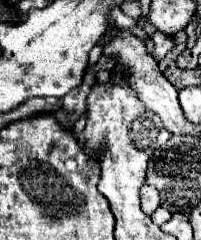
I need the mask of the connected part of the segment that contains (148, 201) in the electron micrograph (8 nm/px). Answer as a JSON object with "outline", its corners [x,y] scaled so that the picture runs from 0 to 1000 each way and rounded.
{"outline":[[[711,771],[711,788],[701,788],[701,871],[731,896],[761,896],[761,879],[791,871],[791,854],[801,854],[801,829],[781,813],[781,788],[741,779],[741,771]]]}

